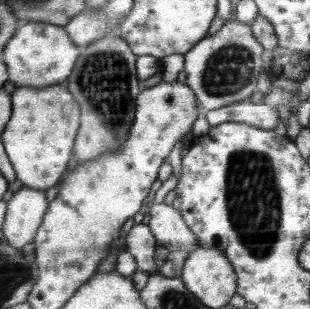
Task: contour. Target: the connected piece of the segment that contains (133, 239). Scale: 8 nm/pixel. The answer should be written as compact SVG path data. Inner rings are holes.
M150 223L136 224L128 232L126 246L128 252L135 255L139 271L156 271L154 251L157 243Z

